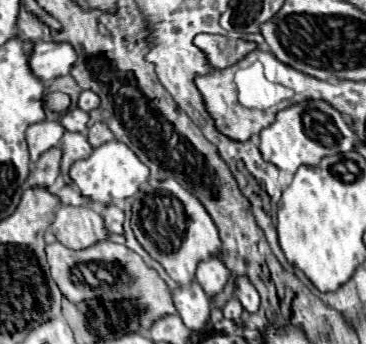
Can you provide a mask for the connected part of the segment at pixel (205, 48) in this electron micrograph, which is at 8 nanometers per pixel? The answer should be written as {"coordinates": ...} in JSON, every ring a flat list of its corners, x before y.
{"coordinates":[[197,34,193,38,193,44,205,54,209,66,213,66,217,70,233,66,243,56,247,56,249,52,259,48,259,44,255,44,255,42,247,42,243,38,229,40,219,34]]}

